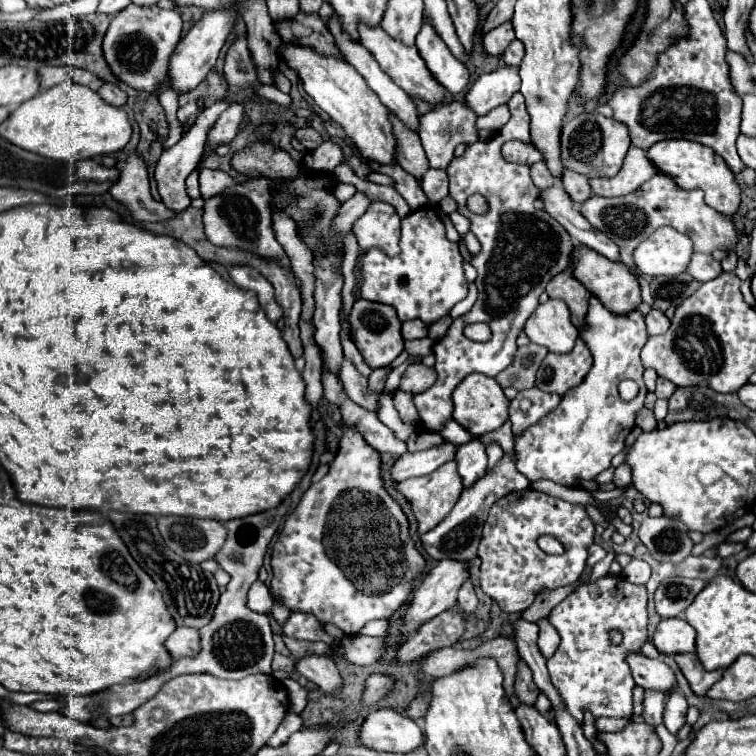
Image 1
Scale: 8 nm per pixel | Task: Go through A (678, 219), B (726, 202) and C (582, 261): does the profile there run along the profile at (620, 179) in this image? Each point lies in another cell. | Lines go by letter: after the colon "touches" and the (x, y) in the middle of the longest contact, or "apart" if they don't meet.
A: touches (625, 194)
B: touches (651, 162)
C: apart

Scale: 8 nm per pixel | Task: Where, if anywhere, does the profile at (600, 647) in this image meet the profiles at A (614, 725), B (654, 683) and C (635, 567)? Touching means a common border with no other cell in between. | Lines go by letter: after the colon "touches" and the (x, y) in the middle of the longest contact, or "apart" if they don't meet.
A: touches (613, 717)
B: touches (629, 666)
C: touches (632, 582)

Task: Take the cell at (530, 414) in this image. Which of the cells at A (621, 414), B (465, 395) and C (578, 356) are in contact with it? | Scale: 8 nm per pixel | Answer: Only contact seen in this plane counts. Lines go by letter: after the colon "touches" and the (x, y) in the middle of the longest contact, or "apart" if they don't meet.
A: touches (541, 418)
B: touches (507, 410)
C: touches (548, 391)

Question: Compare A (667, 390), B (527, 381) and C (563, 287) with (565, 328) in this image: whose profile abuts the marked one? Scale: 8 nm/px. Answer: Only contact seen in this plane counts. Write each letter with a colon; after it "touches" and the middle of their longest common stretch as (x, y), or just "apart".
A: apart
B: touches (540, 344)
C: touches (569, 309)

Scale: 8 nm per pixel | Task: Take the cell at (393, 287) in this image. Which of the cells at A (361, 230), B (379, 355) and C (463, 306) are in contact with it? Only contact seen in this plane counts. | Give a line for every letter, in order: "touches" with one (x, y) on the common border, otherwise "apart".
A: touches (383, 251)
B: touches (386, 304)
C: touches (459, 300)

